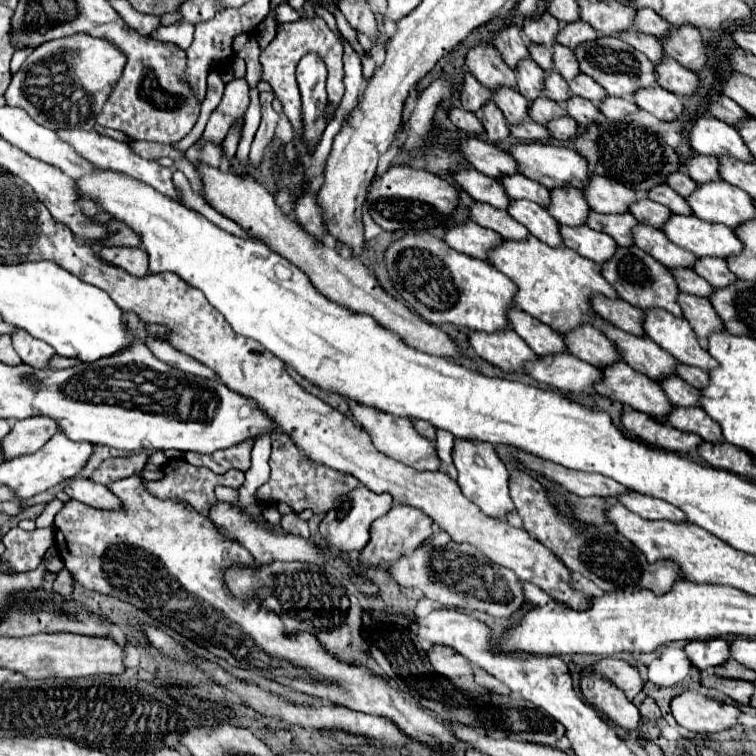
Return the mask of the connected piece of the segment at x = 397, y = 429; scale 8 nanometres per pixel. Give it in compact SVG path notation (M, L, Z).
M347 400L347 404L349 404L349 410L355 416L355 420L369 432L369 436L371 436L377 450L381 450L381 452L389 454L391 458L397 458L397 460L401 460L405 464L417 466L419 470L421 468L423 470L437 470L439 468L439 458L437 458L437 452L435 452L435 444L429 442L427 438L421 438L413 430L413 426L411 426L411 422L407 418L393 416L389 412L381 412L381 410L373 408L373 406L363 406L363 404L353 402L353 400Z

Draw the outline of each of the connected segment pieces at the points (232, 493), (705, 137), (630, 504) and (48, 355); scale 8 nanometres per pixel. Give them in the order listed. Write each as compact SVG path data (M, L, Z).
M218 486L215 488L215 495L219 501L231 504L238 503L238 490L228 488L225 486Z
M703 116L697 120L697 124L691 128L689 144L697 154L709 154L717 158L727 156L741 162L755 162L755 156L749 152L741 134L733 126L713 116Z
M631 490L631 492L621 494L617 498L617 502L625 504L631 512L635 512L647 520L669 520L669 522L677 522L677 524L681 524L681 522L687 524L687 516L681 508L671 506L669 502L653 498L653 496L645 496L645 494Z
M17 330L13 336L13 346L25 364L33 364L35 368L47 368L49 360L55 356L55 350L27 334L25 330Z

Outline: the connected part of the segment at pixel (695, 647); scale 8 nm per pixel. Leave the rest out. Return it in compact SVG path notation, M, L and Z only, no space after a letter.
M713 638L713 640L693 640L685 646L685 654L691 660L691 664L699 670L707 670L713 666L719 666L729 658L727 640Z

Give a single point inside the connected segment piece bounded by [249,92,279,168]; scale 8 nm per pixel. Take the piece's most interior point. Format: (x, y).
(269, 117)

